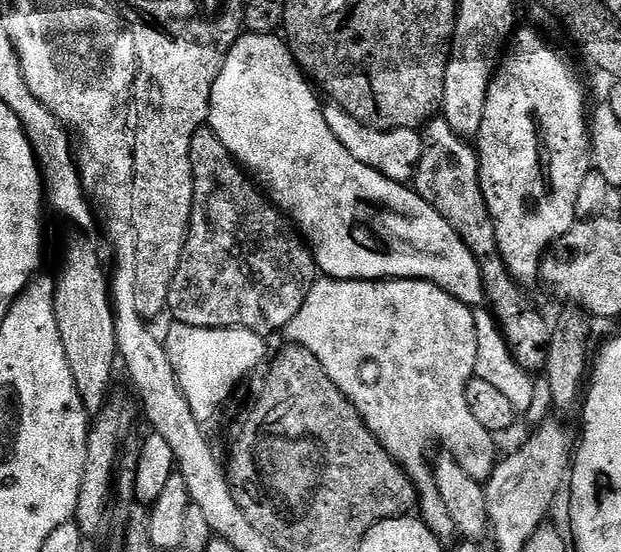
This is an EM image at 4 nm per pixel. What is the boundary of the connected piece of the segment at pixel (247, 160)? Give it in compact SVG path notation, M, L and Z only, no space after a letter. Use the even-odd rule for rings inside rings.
M244 33L237 39L218 73L218 81L214 81L207 126L212 128L213 133L218 137L218 141L222 141L222 145L226 145L226 149L236 158L236 162L244 168L249 176L254 177L255 182L267 192L272 202L280 208L281 212L290 216L291 222L298 228L299 234L303 236L308 246L311 247L317 268L327 278L363 279L365 281L422 279L425 283L433 283L436 287L449 291L459 303L465 303L468 299L468 275L476 275L476 270L480 268L472 267L472 261L478 257L477 252L472 247L469 247L466 251L456 251L457 228L448 223L415 189L388 179L382 173L368 167L362 161L355 160L350 155L346 148L343 147L342 142L338 141L338 137L331 132L330 125L327 123L326 111L320 108L320 103L316 100L315 93L312 92L313 84L309 82L300 64L296 62L287 42L283 38L276 38L280 37L275 34L257 35L255 33Z

